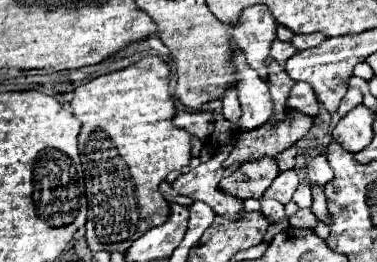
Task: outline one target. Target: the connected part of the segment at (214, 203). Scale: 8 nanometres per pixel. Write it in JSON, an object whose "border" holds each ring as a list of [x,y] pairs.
{"border":[[[234,140],[228,146],[224,146],[218,154],[214,154],[208,162],[178,176],[172,184],[172,188],[182,196],[206,202],[216,214],[220,214],[228,220],[240,220],[246,214],[242,202],[236,198],[228,198],[228,194],[224,194],[218,188],[218,182],[236,170],[236,168],[222,166],[224,160],[228,158],[232,146],[234,146]]]}

